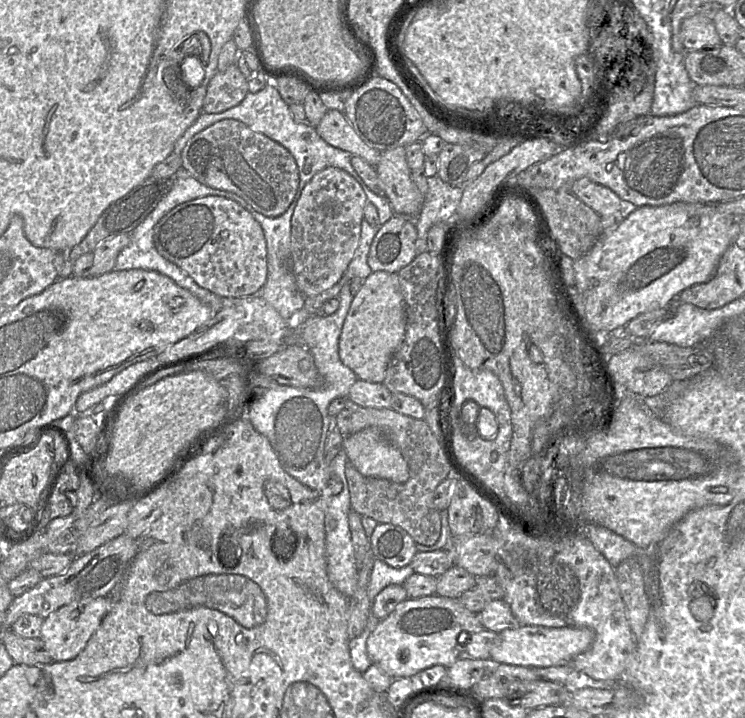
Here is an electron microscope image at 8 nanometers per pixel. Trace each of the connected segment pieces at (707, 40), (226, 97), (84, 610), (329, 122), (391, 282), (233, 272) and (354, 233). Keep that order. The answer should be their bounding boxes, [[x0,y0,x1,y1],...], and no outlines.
[[681,14,722,52],[202,63,249,114],[40,597,109,662],[315,110,381,166],[339,271,406,383],[153,195,266,295],[291,167,367,297]]

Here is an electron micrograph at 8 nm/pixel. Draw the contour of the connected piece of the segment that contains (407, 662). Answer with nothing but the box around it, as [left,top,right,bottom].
[367,596,485,678]

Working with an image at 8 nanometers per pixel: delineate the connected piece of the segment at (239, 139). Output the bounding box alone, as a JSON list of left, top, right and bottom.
[181,119,299,217]

